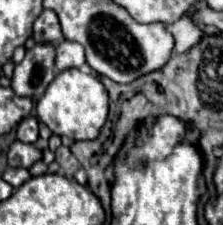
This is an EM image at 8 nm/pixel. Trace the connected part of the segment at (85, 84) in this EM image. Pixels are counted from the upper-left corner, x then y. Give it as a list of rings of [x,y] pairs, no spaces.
[[[80,69],[60,71],[36,103],[36,113],[54,135],[68,137],[72,141],[94,141],[108,119],[108,93],[94,75],[86,75]]]

